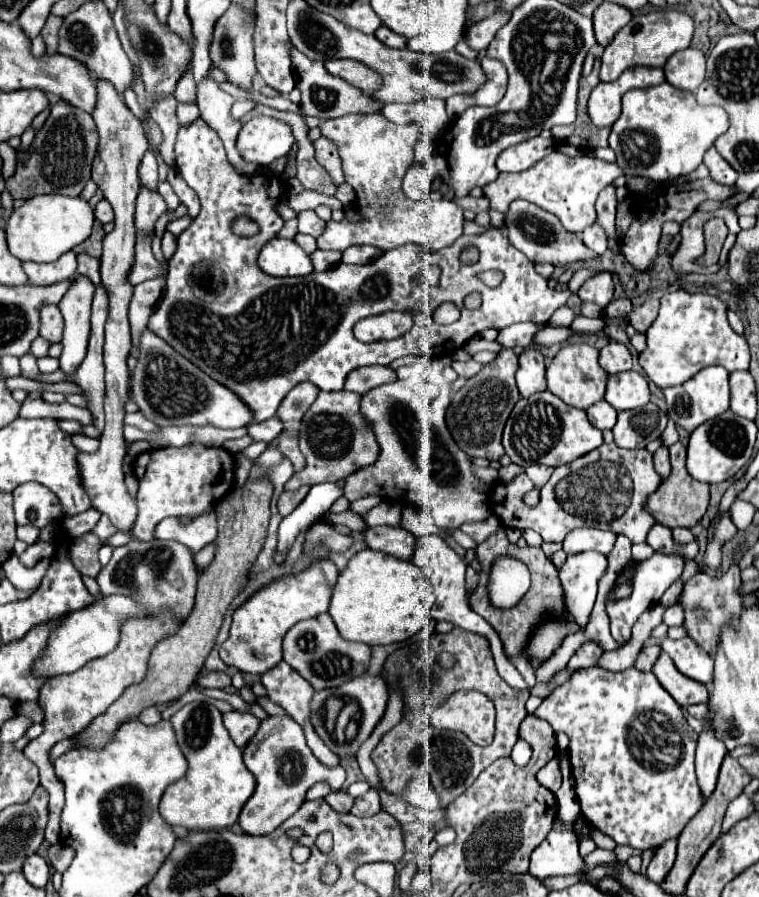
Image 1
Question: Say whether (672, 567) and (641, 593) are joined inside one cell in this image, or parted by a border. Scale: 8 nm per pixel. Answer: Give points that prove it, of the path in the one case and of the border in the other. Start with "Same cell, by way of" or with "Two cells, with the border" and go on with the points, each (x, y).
Same cell, by way of (656, 580)

